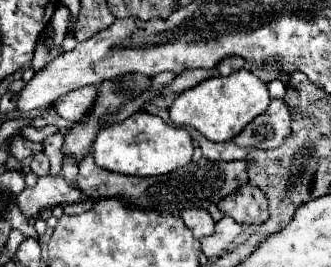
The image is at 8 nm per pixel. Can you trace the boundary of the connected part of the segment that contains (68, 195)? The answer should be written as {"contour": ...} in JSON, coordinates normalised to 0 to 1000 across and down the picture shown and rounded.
{"contour":[[[184,655],[178,663],[118,663],[106,700],[82,700],[63,715],[51,738],[51,760],[76,813],[100,813],[124,798],[130,783],[154,783],[166,768],[196,768],[196,760],[239,760],[251,745],[251,723],[233,693],[196,678]]]}

